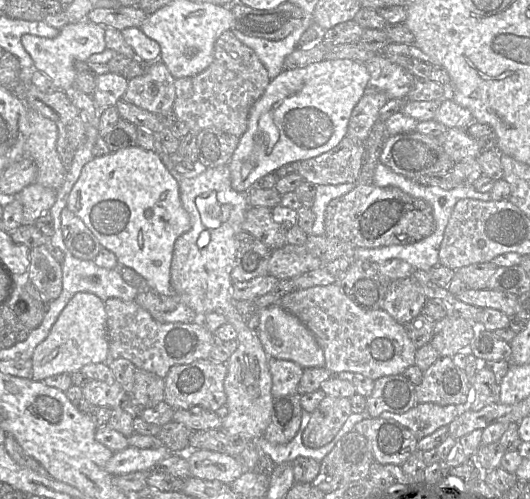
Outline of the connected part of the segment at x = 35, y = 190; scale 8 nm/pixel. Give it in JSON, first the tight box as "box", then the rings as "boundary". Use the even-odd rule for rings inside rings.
{"box":[16,183,56,225],"boundary":[[[32,183],[24,187],[16,197],[23,206],[22,225],[35,224],[43,214],[49,212],[56,201],[56,190]]]}

